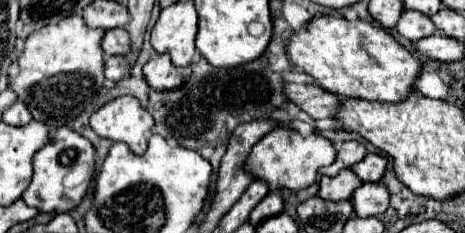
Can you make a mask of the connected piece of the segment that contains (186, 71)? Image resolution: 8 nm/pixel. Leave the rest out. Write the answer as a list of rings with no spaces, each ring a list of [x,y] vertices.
[[[157,55],[147,61],[143,73],[151,89],[169,91],[181,87],[187,81],[187,77],[191,75],[191,67],[175,67],[171,63],[171,57]]]

